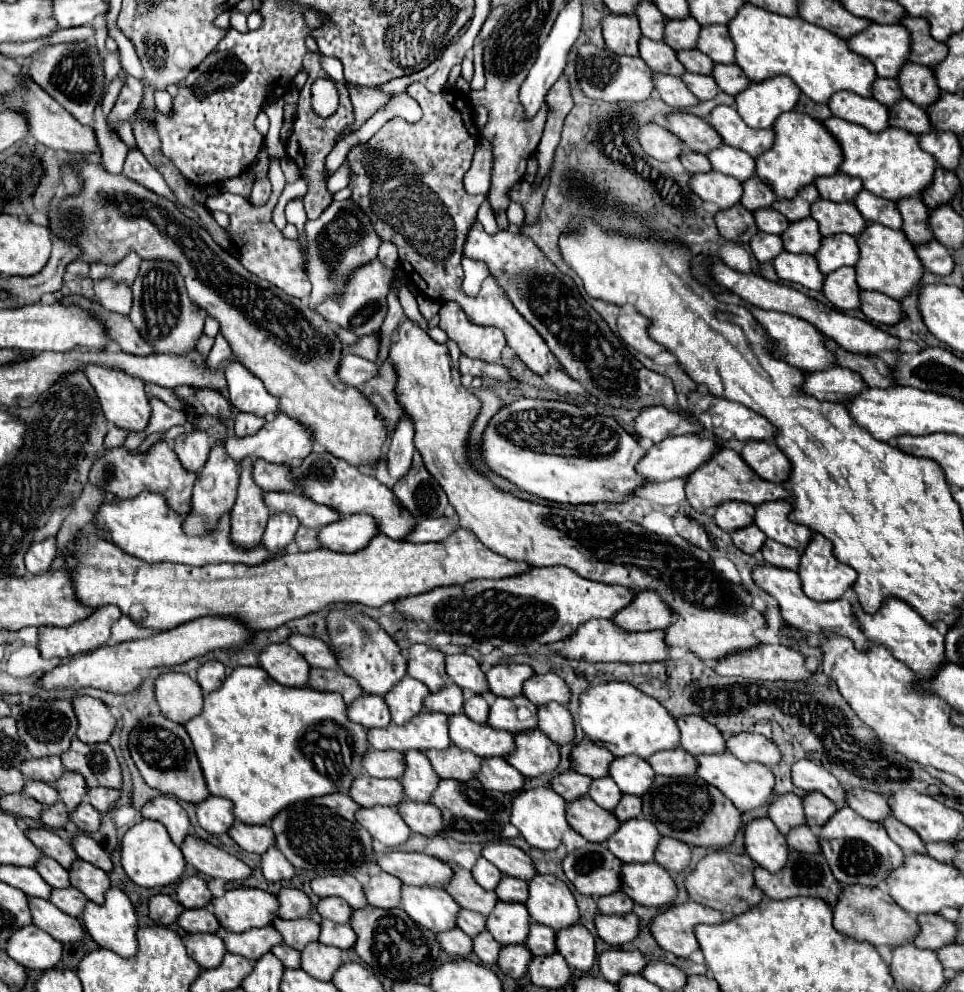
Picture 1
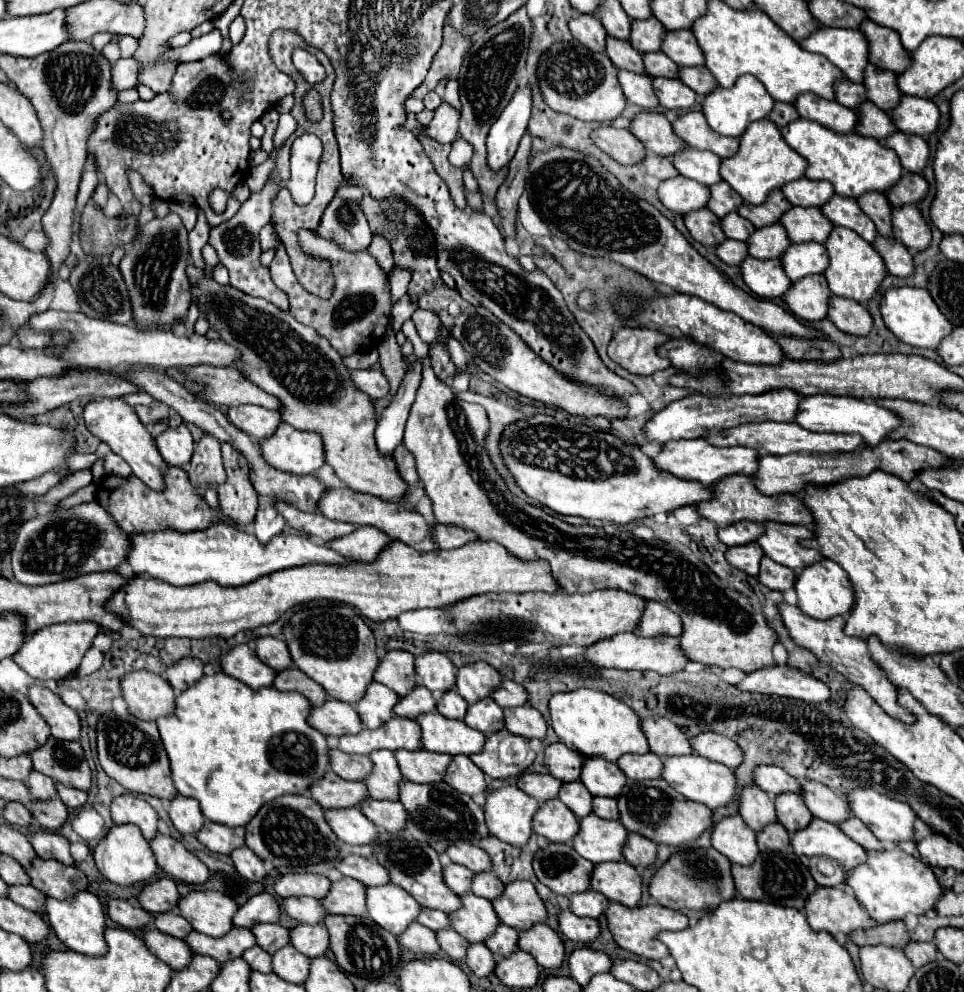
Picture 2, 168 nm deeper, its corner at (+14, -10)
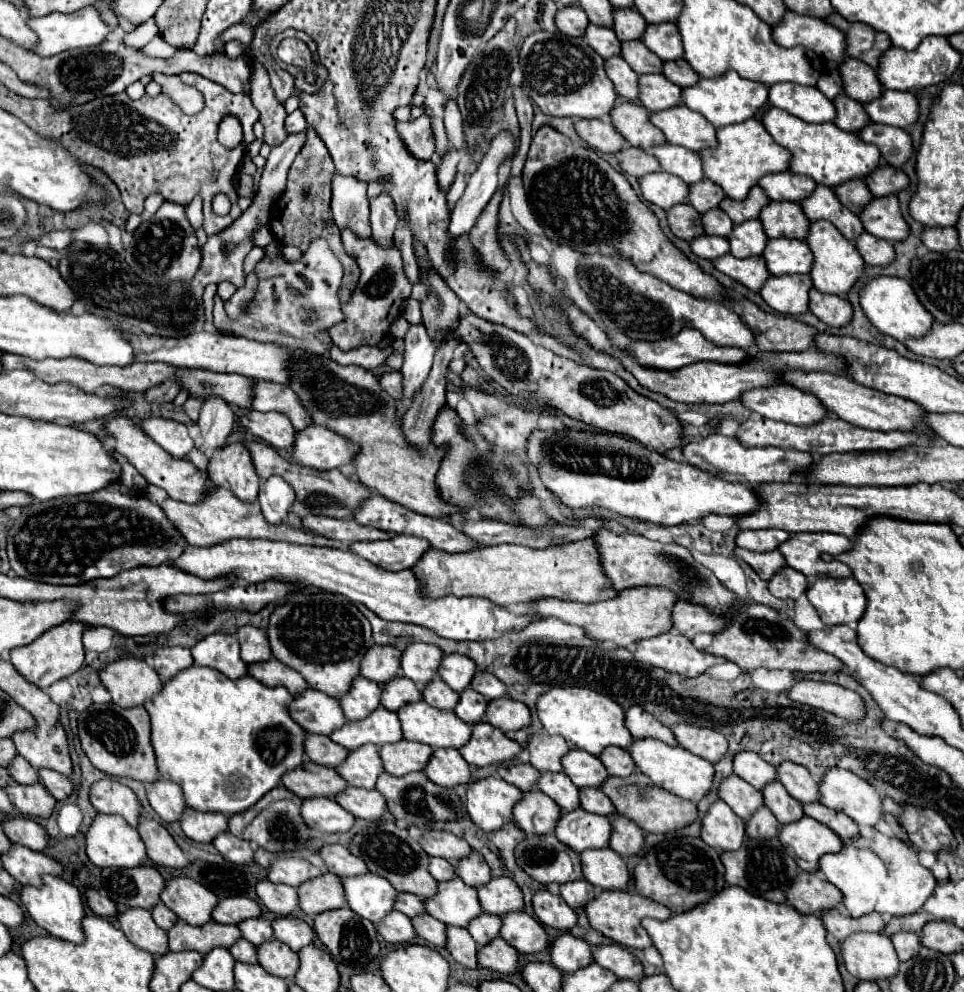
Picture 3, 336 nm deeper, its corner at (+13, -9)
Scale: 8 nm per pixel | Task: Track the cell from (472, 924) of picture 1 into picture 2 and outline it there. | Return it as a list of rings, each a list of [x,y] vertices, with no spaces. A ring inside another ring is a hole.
[[[424,908],[424,916],[418,918],[420,924],[428,926],[430,930],[444,930],[444,928],[450,928],[450,918],[446,912],[440,912],[440,910],[430,910],[430,908]]]

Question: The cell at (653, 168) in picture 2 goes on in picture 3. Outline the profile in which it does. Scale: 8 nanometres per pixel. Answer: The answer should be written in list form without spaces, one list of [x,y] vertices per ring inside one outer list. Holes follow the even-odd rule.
[[[625,147],[617,153],[617,161],[621,165],[621,171],[625,171],[627,175],[633,177],[643,177],[645,173],[655,173],[661,167],[657,165],[657,159],[649,153],[645,153],[643,149],[637,147]]]

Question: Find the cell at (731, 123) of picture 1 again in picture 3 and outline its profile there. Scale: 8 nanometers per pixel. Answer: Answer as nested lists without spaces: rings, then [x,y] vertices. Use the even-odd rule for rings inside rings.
[[[675,105],[665,111],[651,113],[651,123],[663,131],[667,143],[681,145],[691,151],[717,145],[715,129],[701,117],[701,113],[691,111],[685,105]]]

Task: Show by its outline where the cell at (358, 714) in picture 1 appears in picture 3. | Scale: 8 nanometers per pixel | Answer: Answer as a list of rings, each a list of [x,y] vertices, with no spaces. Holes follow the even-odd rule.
[[[307,687],[301,695],[295,695],[287,709],[293,721],[299,723],[307,733],[329,735],[347,721],[337,705],[337,699],[311,687]]]

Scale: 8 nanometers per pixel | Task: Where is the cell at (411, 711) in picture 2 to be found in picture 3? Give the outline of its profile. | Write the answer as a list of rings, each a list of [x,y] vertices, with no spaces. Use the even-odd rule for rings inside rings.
[[[393,677],[391,681],[383,683],[383,693],[381,693],[381,705],[389,711],[397,711],[405,703],[421,701],[421,691],[419,687],[409,681],[407,677]]]

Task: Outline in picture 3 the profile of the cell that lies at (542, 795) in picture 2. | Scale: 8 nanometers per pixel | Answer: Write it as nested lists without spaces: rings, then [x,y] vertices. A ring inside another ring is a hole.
[[[513,763],[513,765],[497,765],[497,773],[501,779],[507,783],[519,787],[521,791],[529,791],[535,787],[539,771],[533,769],[533,765],[523,765],[523,763]]]

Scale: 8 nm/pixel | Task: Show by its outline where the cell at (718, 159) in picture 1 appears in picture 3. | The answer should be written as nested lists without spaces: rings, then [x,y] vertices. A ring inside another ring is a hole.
[[[653,145],[649,153],[659,161],[661,171],[677,175],[685,183],[697,183],[703,179],[703,169],[701,169],[701,159],[697,157],[695,151],[681,149],[677,145]]]

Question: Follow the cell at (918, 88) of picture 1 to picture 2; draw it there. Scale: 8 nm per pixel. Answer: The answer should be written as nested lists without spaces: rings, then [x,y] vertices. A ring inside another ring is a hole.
[[[878,66],[866,68],[864,86],[868,90],[868,98],[882,110],[890,112],[902,100],[902,92],[898,88],[898,76],[892,70],[880,70]]]

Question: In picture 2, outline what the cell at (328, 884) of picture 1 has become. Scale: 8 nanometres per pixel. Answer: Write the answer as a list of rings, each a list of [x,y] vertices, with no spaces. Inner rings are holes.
[[[284,874],[276,882],[276,894],[282,898],[312,896],[322,900],[330,892],[330,880],[320,874]]]

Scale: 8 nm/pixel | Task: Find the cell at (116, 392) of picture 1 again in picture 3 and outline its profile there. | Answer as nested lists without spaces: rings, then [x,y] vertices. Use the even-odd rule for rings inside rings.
[[[117,415],[113,417],[107,425],[105,425],[107,433],[115,437],[117,445],[115,445],[115,451],[125,455],[127,461],[151,483],[151,485],[157,485],[161,489],[167,491],[167,495],[171,499],[177,499],[177,501],[183,501],[183,503],[199,503],[201,497],[205,497],[211,489],[209,485],[209,477],[207,473],[199,471],[191,461],[187,459],[177,459],[173,455],[169,455],[165,449],[161,449],[153,439],[145,437],[145,433],[125,415]]]

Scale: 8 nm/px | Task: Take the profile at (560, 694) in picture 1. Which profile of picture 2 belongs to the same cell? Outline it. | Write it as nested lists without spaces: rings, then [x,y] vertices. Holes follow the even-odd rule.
[[[504,680],[498,690],[494,690],[492,700],[502,706],[502,708],[516,708],[516,706],[526,706],[528,704],[528,692],[524,686]]]

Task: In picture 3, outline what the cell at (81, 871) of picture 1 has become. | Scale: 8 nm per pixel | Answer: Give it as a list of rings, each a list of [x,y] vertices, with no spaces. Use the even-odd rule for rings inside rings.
[[[11,843],[7,853],[1,853],[3,869],[21,885],[41,885],[43,875],[61,875],[63,867],[55,859],[45,857],[43,853],[31,851],[23,845]]]

